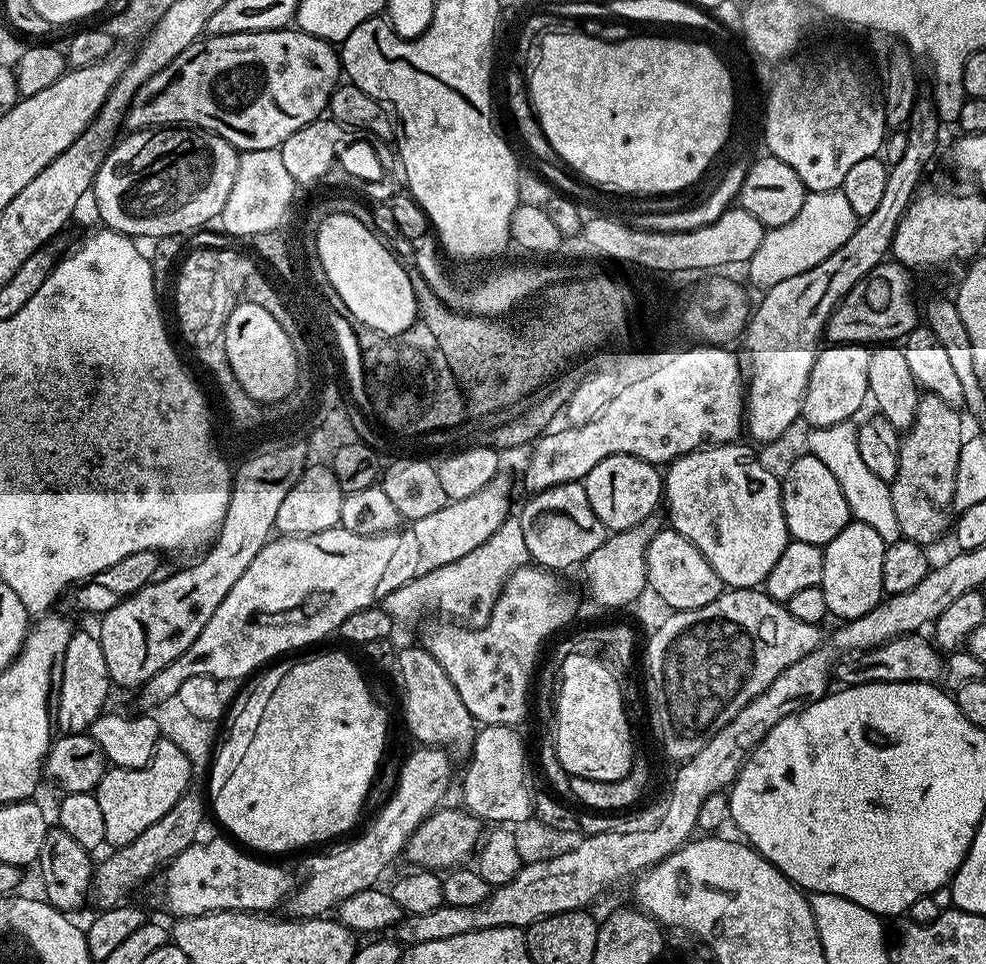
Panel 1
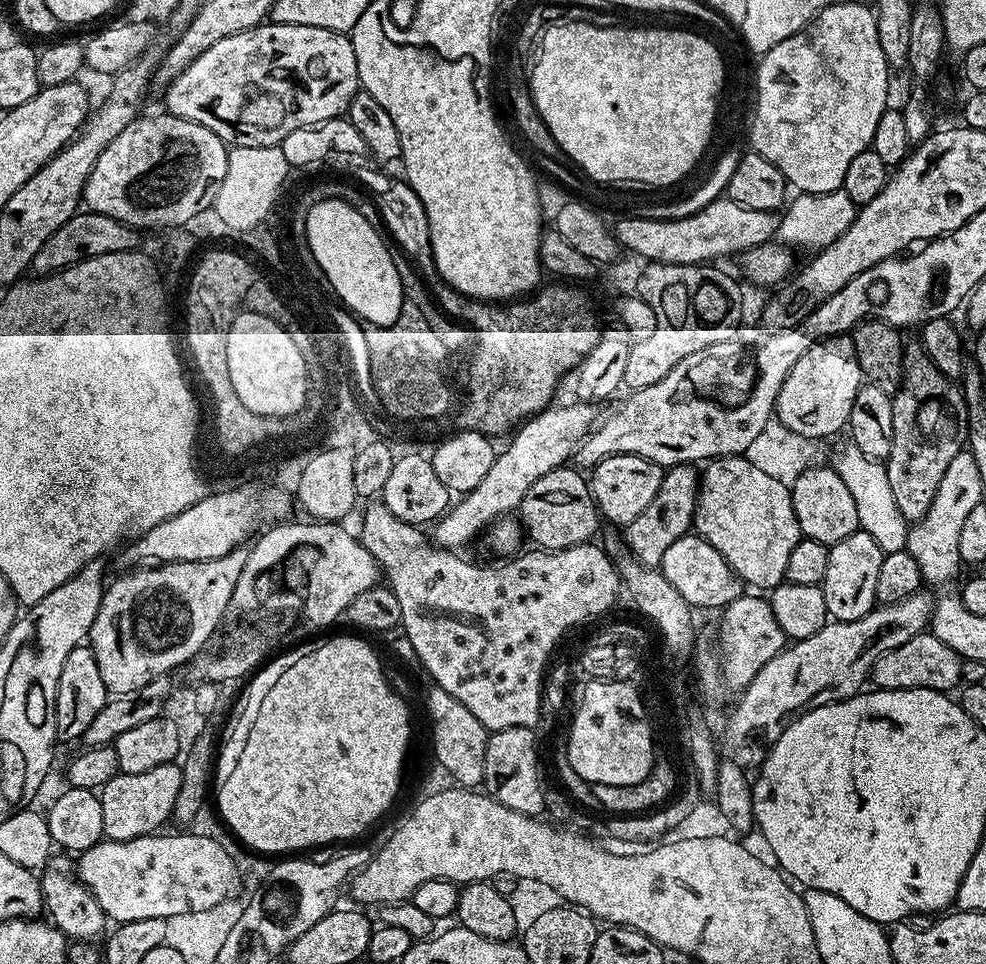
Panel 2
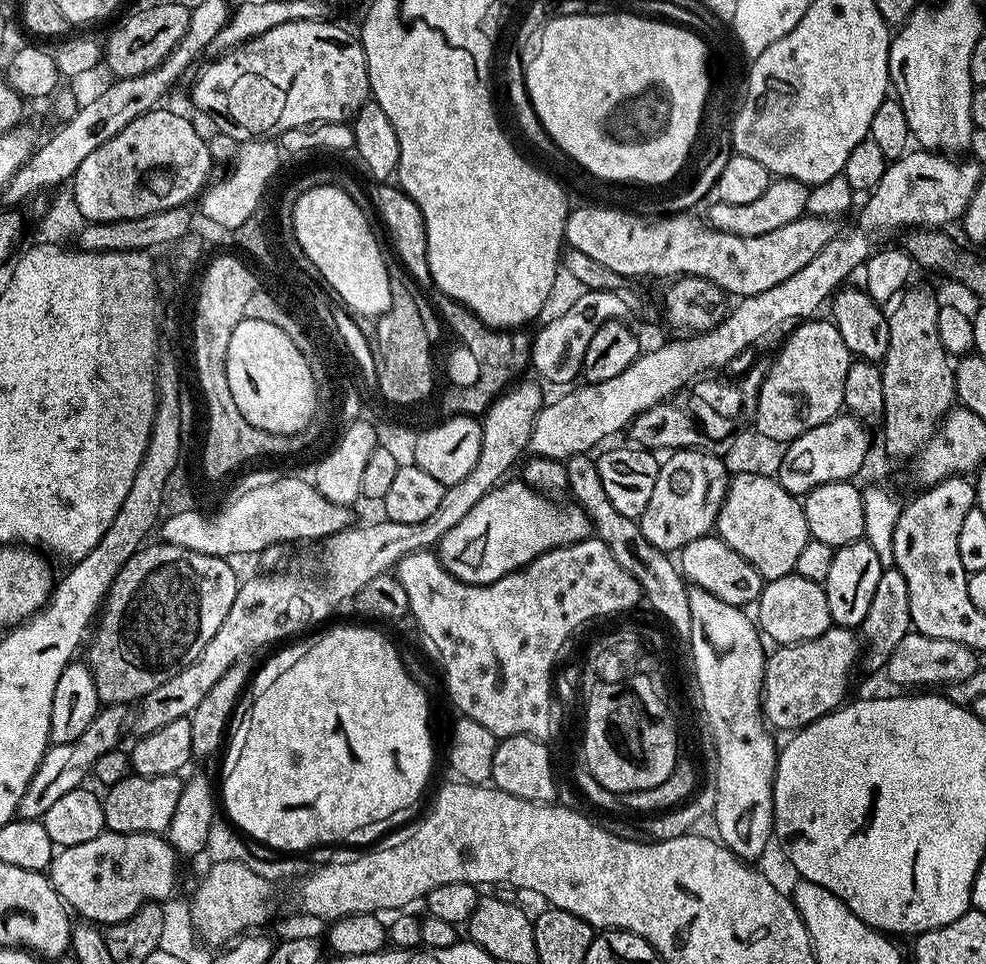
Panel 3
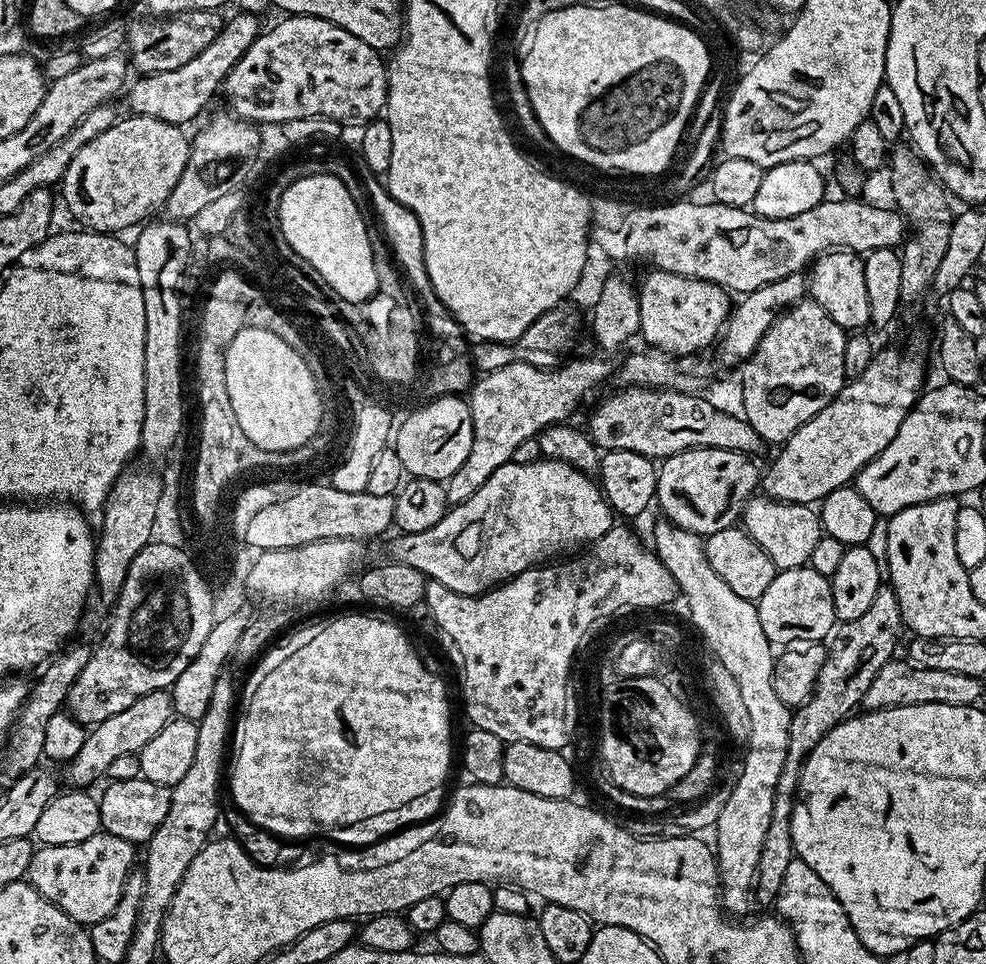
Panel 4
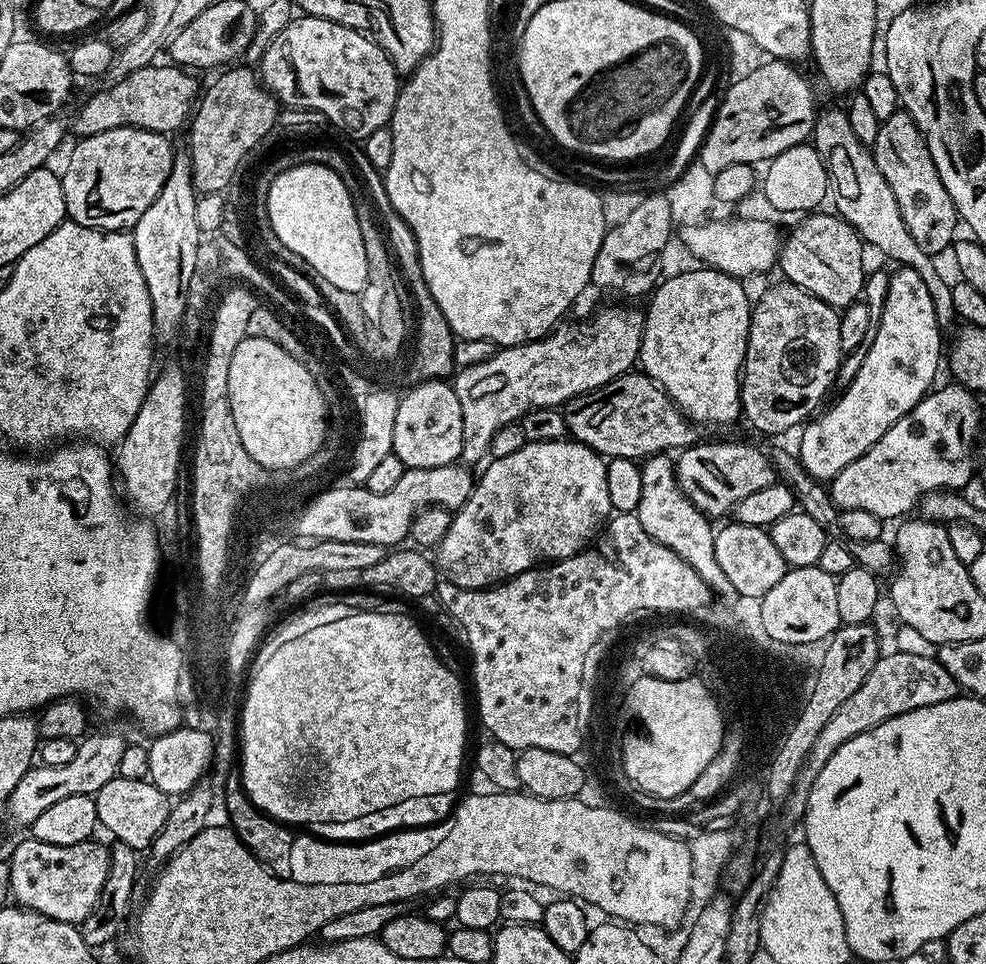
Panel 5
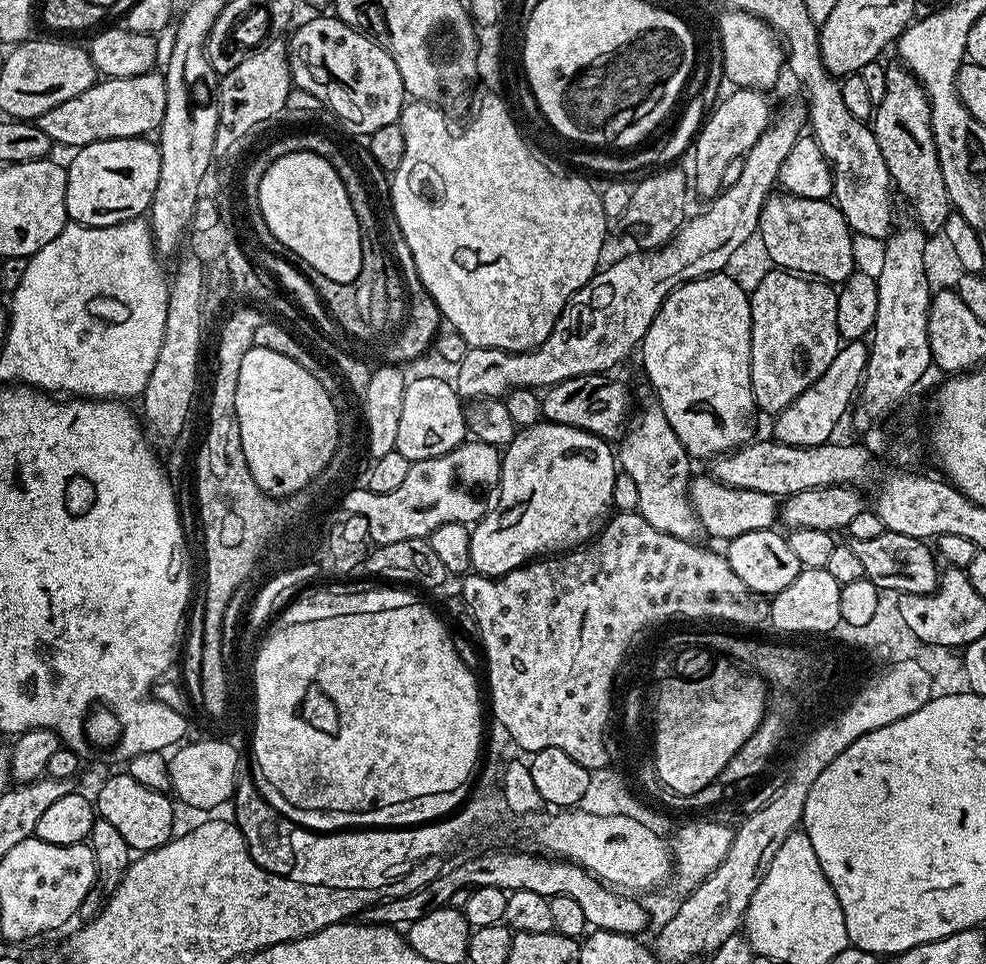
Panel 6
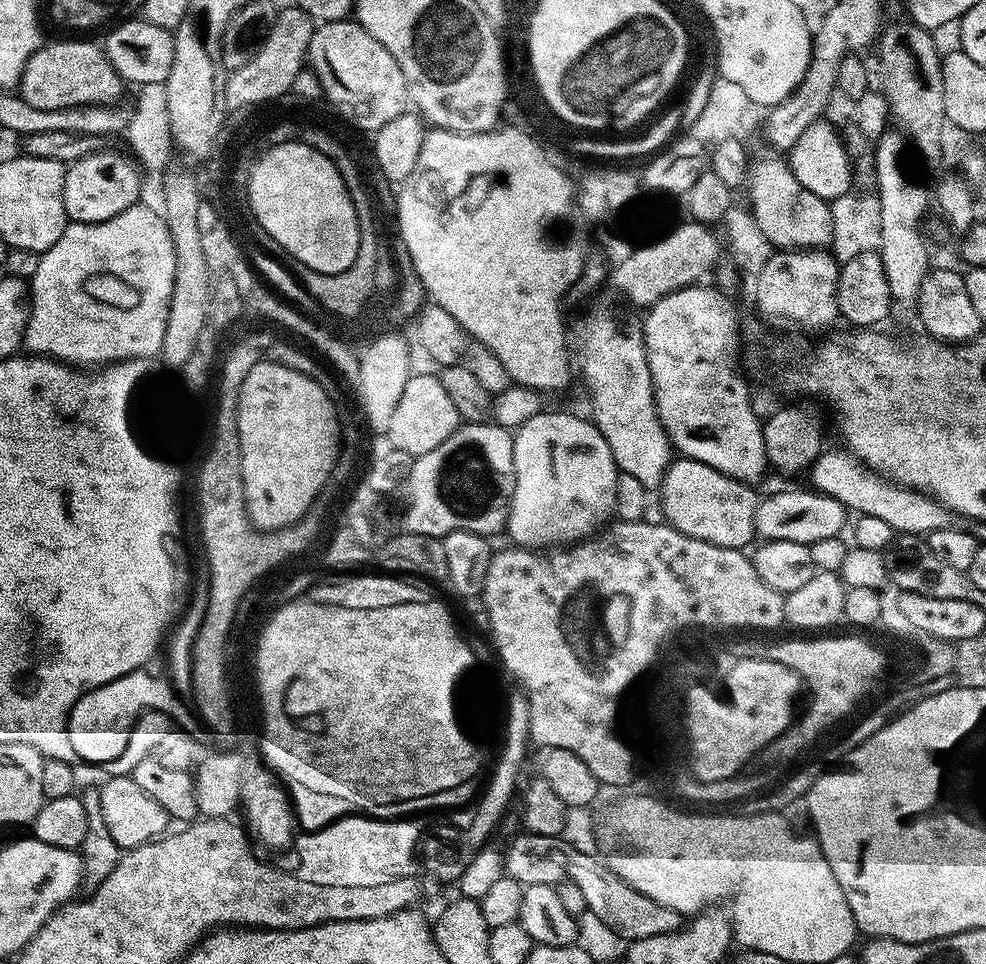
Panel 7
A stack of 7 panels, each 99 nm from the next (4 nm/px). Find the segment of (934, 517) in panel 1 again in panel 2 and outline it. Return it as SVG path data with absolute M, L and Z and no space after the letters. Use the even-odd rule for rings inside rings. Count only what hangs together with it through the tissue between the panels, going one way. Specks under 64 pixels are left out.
M913 342L913 344L909 343L904 350L904 377L900 379L900 386L892 396L892 409L894 410L894 442L890 446L890 454L886 461L890 491L894 494L894 502L898 506L898 510L902 510L902 518L906 518L909 522L915 522L924 517L926 510L930 510L930 502L934 502L934 494L938 494L938 486L946 474L946 466L950 466L954 454L958 454L965 447L968 439L968 404L964 401L961 385L953 377L942 374L942 370L938 370L938 366L934 366L932 359L924 353L923 347L919 343Z

